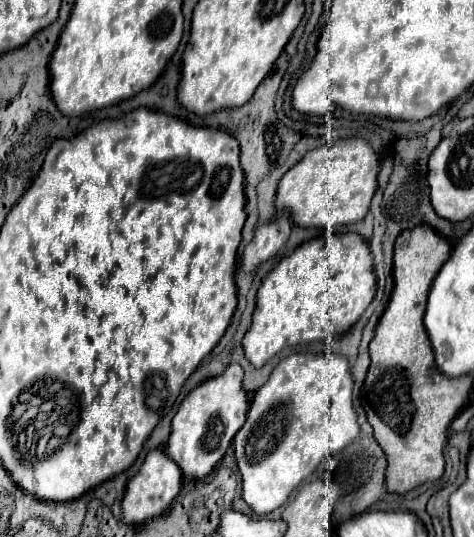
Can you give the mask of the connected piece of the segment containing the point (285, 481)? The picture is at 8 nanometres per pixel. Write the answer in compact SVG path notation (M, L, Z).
M295 353L281 359L281 363L273 369L269 381L255 393L247 411L247 421L233 439L235 459L243 479L243 499L257 515L267 515L285 505L291 491L317 469L325 455L341 453L359 437L359 423L357 413L351 405L351 391L353 377L349 371L349 363L343 355L337 353Z

